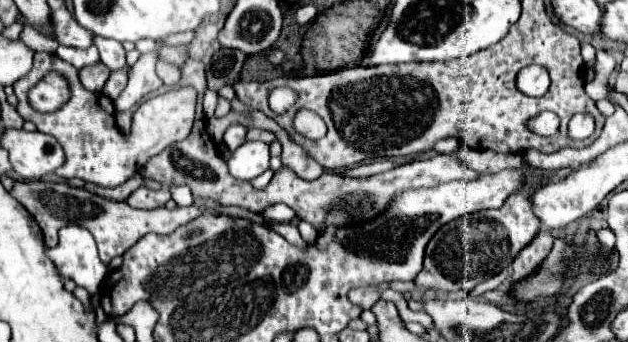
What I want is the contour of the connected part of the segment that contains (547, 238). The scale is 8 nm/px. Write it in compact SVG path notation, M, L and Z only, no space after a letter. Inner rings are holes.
M540 230L538 236L520 250L520 254L514 260L514 274L508 278L508 282L516 282L516 278L526 278L526 274L530 274L530 270L534 270L534 266L538 266L538 262L542 262L542 258L550 252L550 246L554 242L554 236L546 230Z

